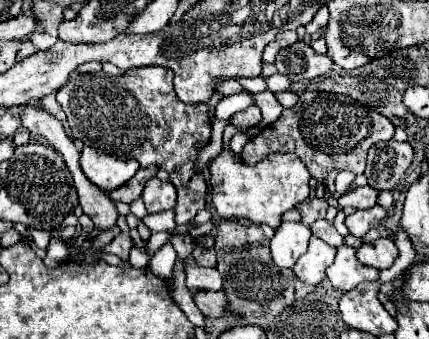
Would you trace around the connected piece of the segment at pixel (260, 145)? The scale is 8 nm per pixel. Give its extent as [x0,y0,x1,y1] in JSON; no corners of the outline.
[242,66,394,180]

